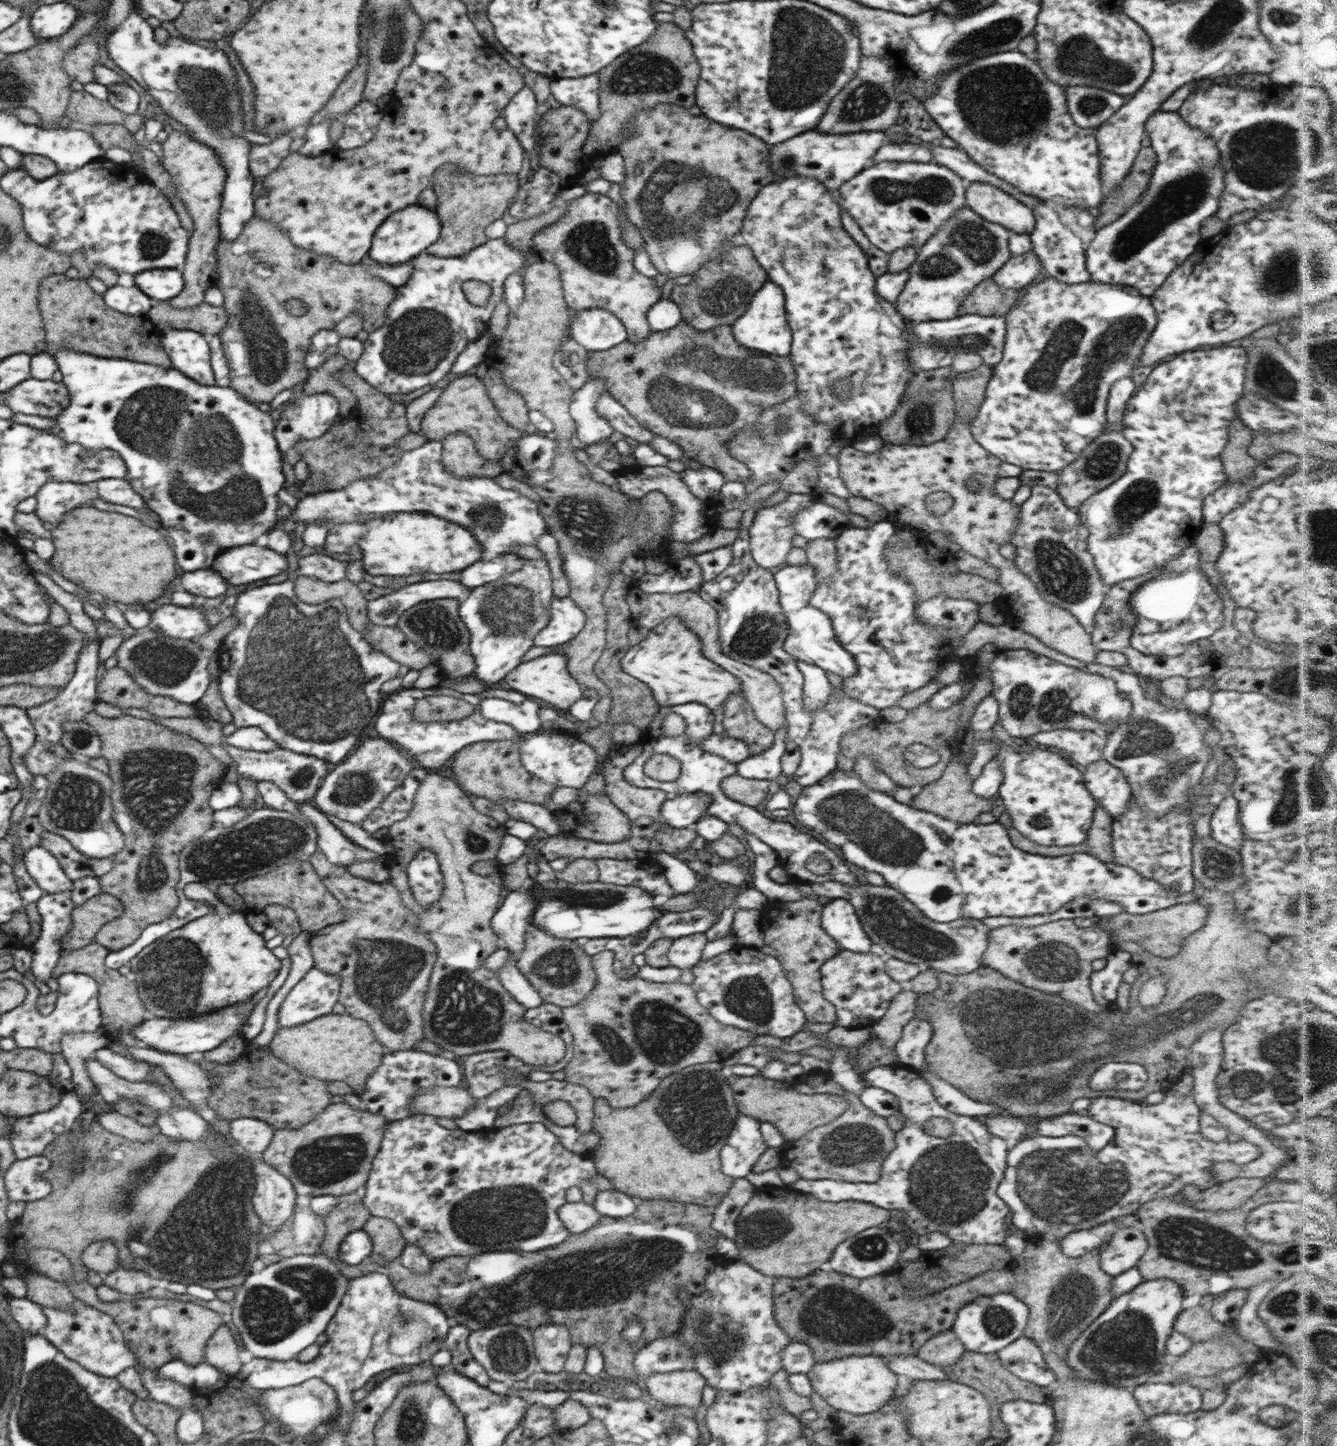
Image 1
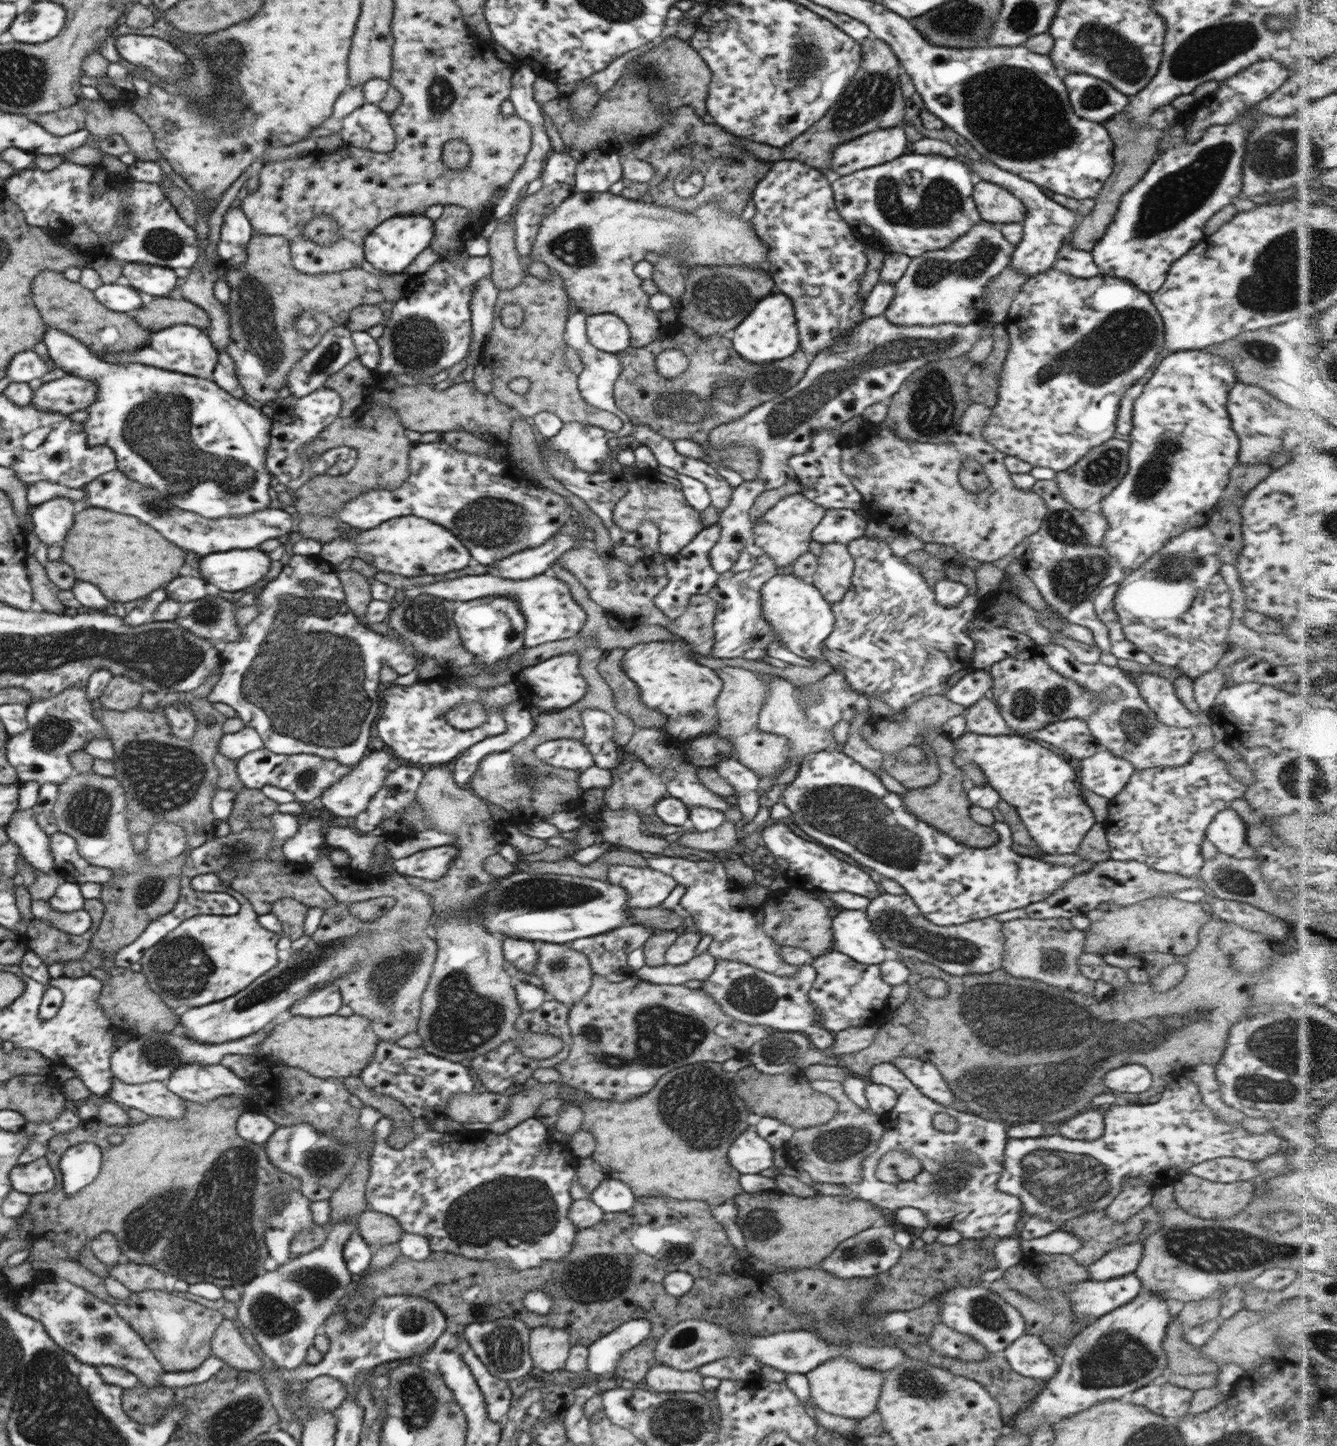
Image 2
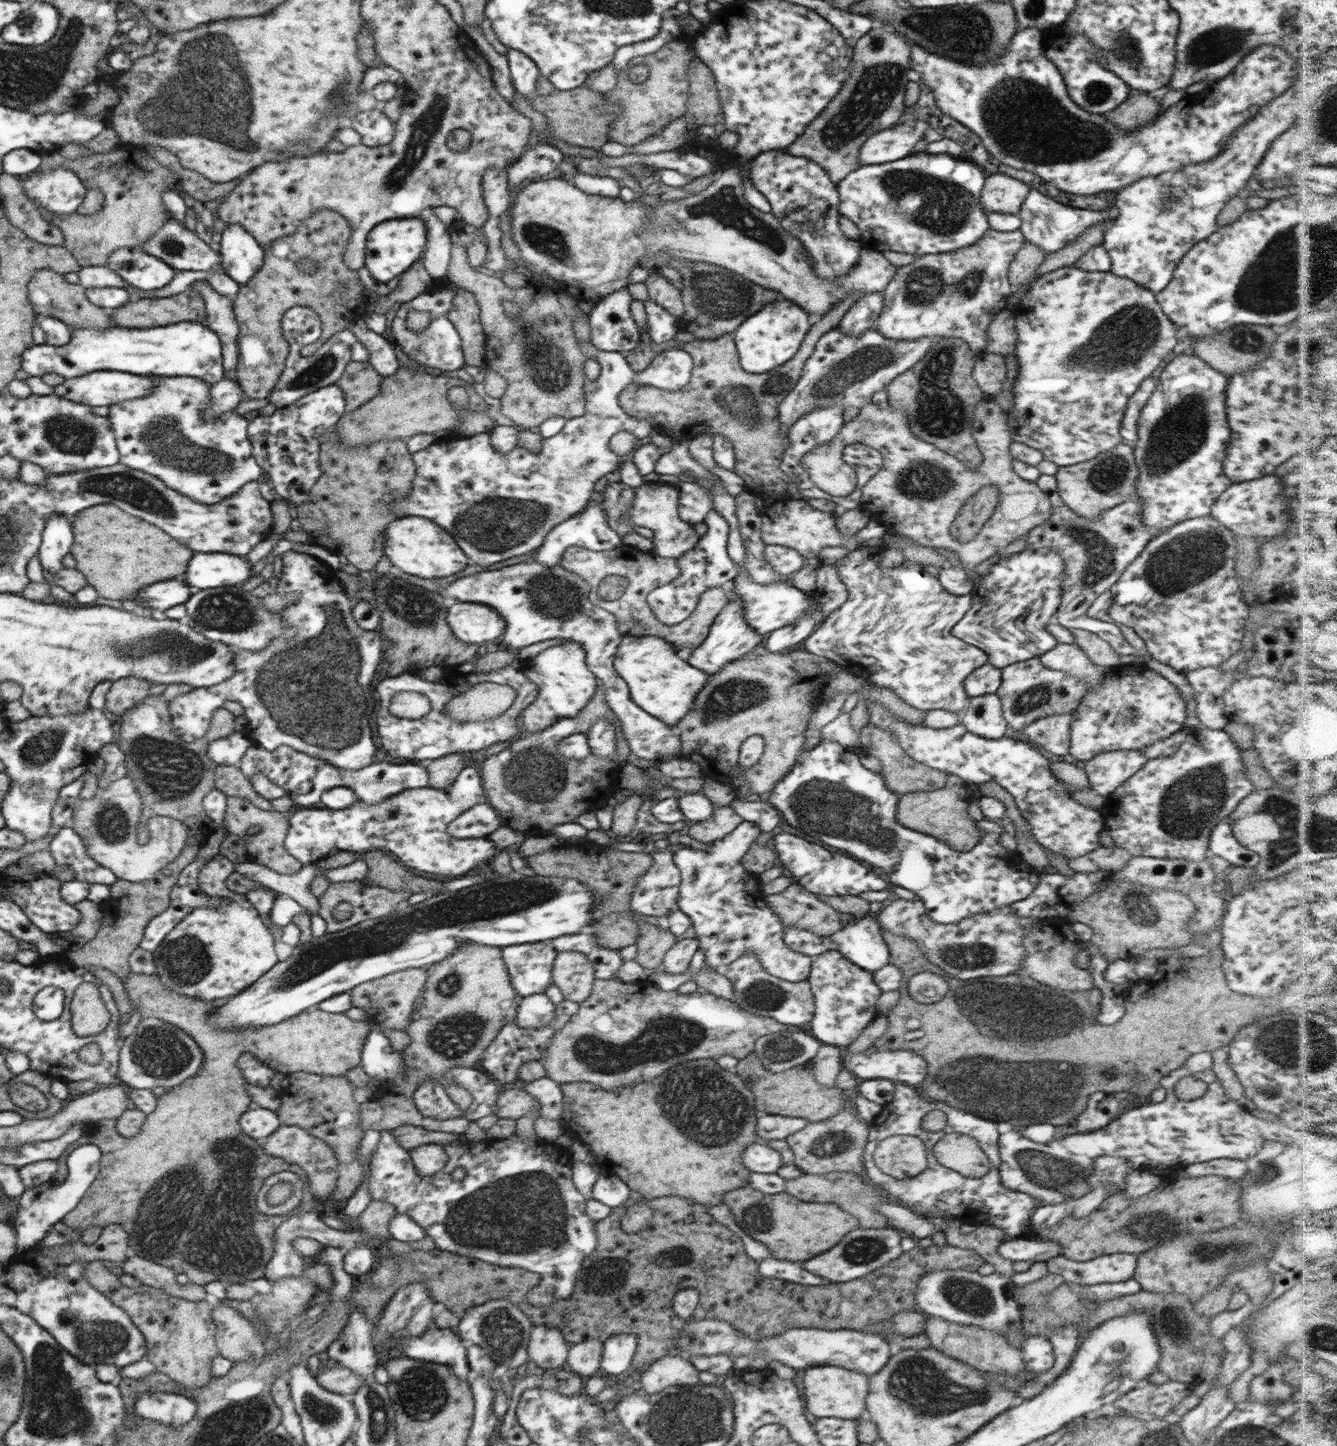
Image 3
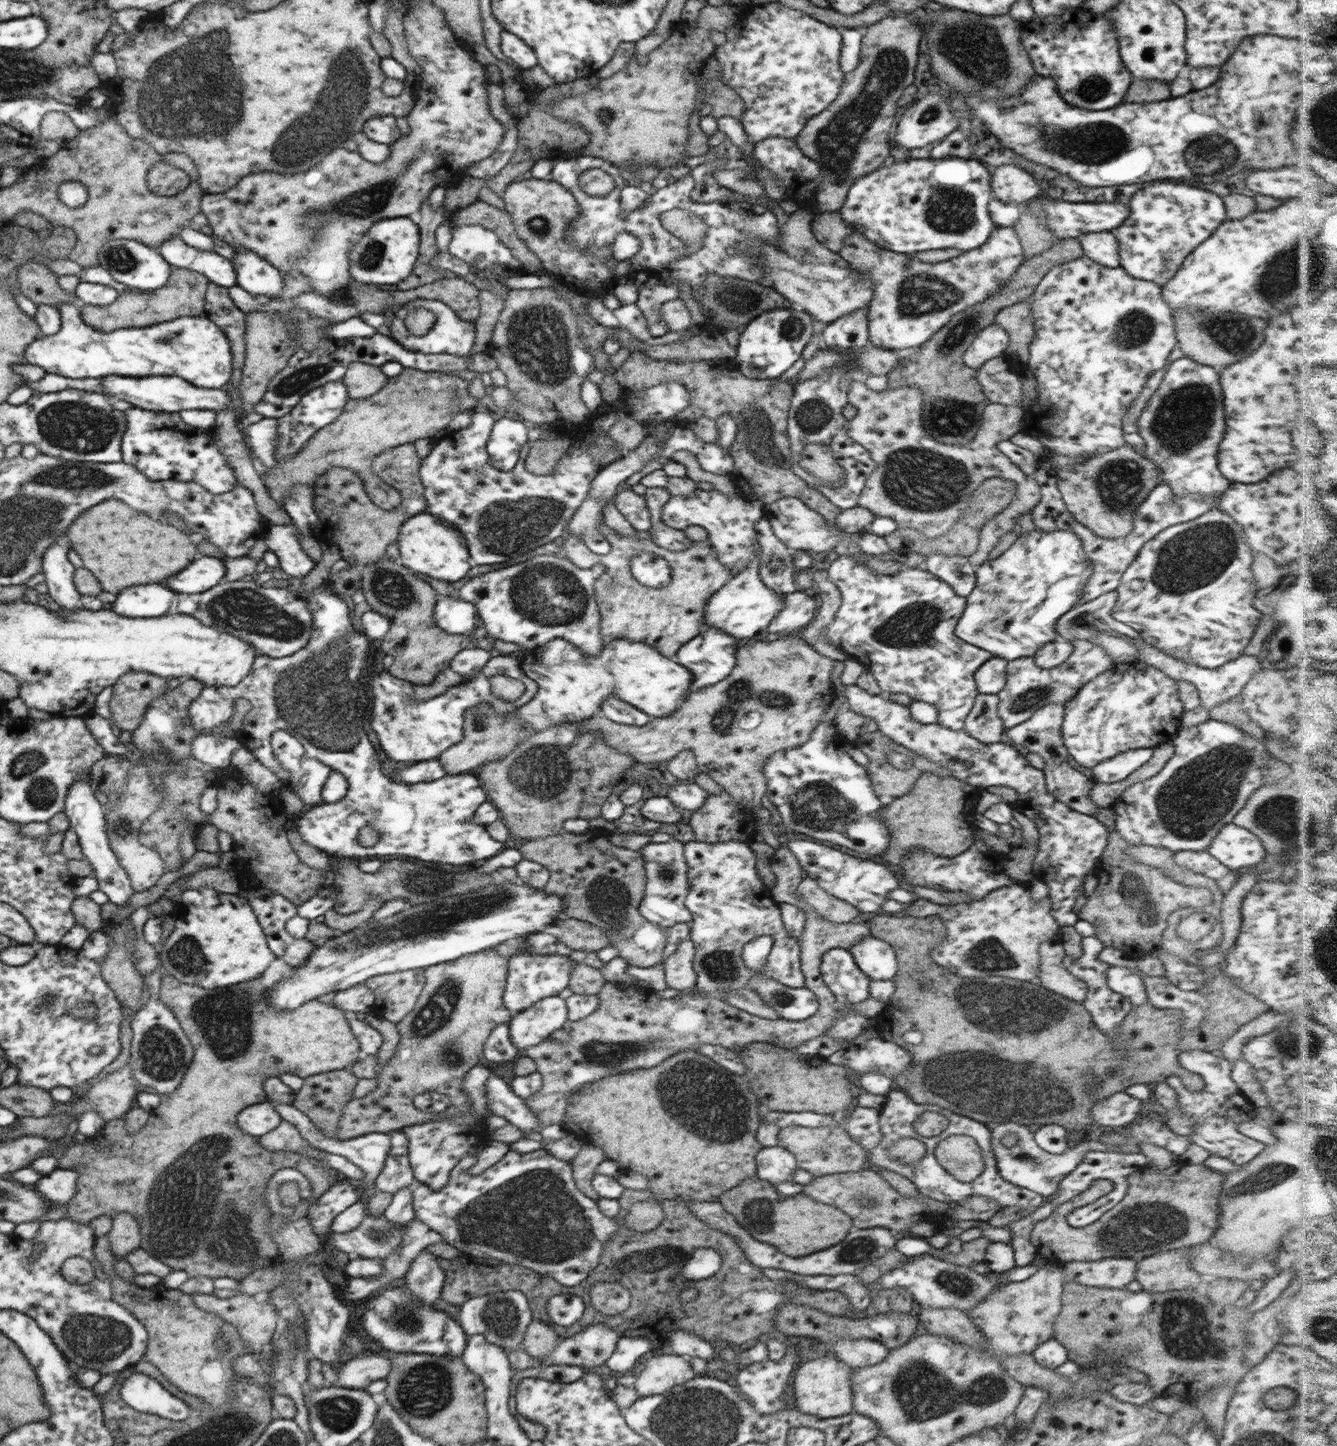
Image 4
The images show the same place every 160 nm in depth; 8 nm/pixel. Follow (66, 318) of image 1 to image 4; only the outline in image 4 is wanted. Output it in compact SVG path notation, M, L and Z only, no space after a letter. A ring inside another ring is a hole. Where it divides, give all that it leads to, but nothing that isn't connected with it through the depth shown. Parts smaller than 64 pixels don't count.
M35 260L26 262L18 268L18 292L31 302L56 307L62 302L76 299L75 293L67 293L57 285L58 276L49 268Z

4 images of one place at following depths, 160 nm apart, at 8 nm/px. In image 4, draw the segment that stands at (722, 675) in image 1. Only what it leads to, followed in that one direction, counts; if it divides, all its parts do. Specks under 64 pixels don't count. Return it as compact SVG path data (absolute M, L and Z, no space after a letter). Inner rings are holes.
M556 638L524 652L519 658L519 663L520 669L537 685L538 689L529 702L514 710L514 714L522 718L524 724L530 726L535 732L548 726L580 722L595 716L595 711L600 709L599 702L609 694L615 694L623 702L627 702L650 717L667 716L684 699L684 694L688 692L692 680L691 674L683 668L683 665L675 664L672 658L661 656L652 646L643 644L643 641L633 642L624 638L614 638L594 656L584 654L575 645L562 638Z

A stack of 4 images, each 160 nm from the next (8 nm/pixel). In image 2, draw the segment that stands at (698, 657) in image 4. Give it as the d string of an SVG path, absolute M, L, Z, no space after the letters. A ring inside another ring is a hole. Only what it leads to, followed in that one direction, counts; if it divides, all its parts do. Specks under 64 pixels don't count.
M753 543L745 545L733 566L722 572L716 583L706 592L716 603L712 625L714 658L745 658L745 660L762 660L766 648L778 640L773 628L762 617L760 586L777 575L777 567L770 558Z

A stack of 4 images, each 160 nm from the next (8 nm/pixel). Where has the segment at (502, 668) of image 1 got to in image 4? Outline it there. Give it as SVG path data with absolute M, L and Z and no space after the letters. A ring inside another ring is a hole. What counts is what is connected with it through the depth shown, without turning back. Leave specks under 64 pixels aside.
M436 600L432 619L437 628L449 635L471 636L481 632L476 608L467 601Z

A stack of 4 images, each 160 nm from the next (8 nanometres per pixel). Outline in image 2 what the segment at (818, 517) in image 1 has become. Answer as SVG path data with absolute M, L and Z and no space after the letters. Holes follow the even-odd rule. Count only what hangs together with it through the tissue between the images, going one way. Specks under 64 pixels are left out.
M824 509L824 515L810 532L815 542L822 544L846 544L854 538L863 536L867 520L858 512L849 509Z

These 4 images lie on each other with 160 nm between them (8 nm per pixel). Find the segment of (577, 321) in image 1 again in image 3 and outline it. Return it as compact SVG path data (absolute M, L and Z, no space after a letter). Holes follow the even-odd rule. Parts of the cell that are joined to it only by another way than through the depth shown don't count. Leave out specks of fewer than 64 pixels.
M622 288L594 303L587 314L589 344L594 350L625 353L638 345L639 330L629 310L631 301L627 289Z

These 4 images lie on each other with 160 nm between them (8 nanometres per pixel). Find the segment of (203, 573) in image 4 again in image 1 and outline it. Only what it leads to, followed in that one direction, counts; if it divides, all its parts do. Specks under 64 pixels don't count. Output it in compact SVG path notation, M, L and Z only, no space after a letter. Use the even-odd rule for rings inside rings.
M255 544L233 547L216 555L211 566L227 584L239 586L277 576L287 570L285 554Z

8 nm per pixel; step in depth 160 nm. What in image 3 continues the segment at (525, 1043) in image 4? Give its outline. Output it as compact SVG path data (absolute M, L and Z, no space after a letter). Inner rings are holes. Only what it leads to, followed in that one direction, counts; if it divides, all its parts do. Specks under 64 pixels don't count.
M543 993L520 997L517 1005L513 1022L519 1028L538 1029L551 1024L555 1004L551 1003Z

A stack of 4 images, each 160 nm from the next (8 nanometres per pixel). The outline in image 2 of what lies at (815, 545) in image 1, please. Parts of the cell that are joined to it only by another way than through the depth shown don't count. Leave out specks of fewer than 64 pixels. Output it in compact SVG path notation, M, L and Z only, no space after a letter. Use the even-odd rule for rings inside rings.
M822 544L819 556L816 556L816 570L811 584L821 593L829 604L844 596L850 585L850 576L854 562L845 544Z

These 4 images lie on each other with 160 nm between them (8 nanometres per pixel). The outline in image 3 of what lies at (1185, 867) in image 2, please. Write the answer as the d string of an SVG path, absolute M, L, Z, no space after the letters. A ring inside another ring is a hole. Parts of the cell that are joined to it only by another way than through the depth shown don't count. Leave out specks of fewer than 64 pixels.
M1198 726L1190 730L1188 737L1171 756L1146 760L1137 772L1104 797L1099 808L1104 829L1113 840L1113 846L1127 851L1131 857L1202 861L1208 855L1211 828L1225 821L1237 803L1255 790L1251 782L1245 779L1247 776L1239 758L1240 751L1241 748L1223 729L1209 730Z

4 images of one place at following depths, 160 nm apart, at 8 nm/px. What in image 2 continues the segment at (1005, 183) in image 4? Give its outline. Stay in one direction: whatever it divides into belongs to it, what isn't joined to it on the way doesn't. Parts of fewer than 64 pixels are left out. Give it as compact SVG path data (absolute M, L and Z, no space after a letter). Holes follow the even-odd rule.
M984 180L975 181L972 199L979 218L993 225L1020 223L1025 216L1025 207L1008 190Z

